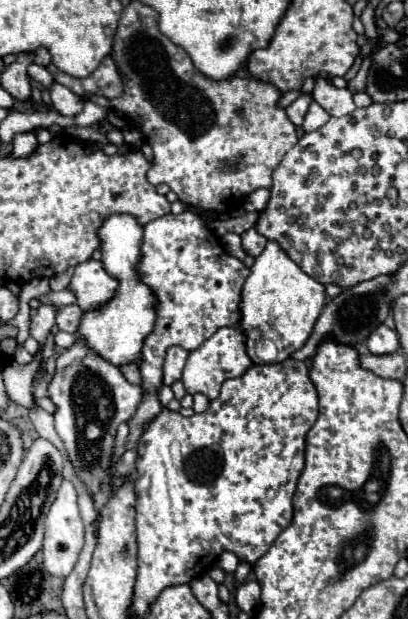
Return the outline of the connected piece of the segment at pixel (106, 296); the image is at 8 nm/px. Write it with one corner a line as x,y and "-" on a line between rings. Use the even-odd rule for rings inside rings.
89,260
75,266
69,288
77,294
77,304
83,312
103,308
117,292
119,280
107,274
99,260

